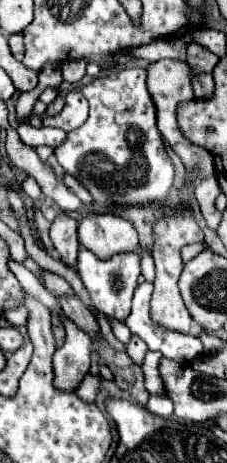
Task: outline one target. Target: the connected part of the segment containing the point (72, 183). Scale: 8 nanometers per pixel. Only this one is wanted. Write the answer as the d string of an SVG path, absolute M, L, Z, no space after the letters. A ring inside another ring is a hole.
M65 175L65 177L63 177L63 183L65 183L65 185L67 185L67 189L69 189L69 191L73 191L73 193L83 201L83 203L89 203L89 201L91 201L91 195L85 191L85 187L83 187L75 177Z

